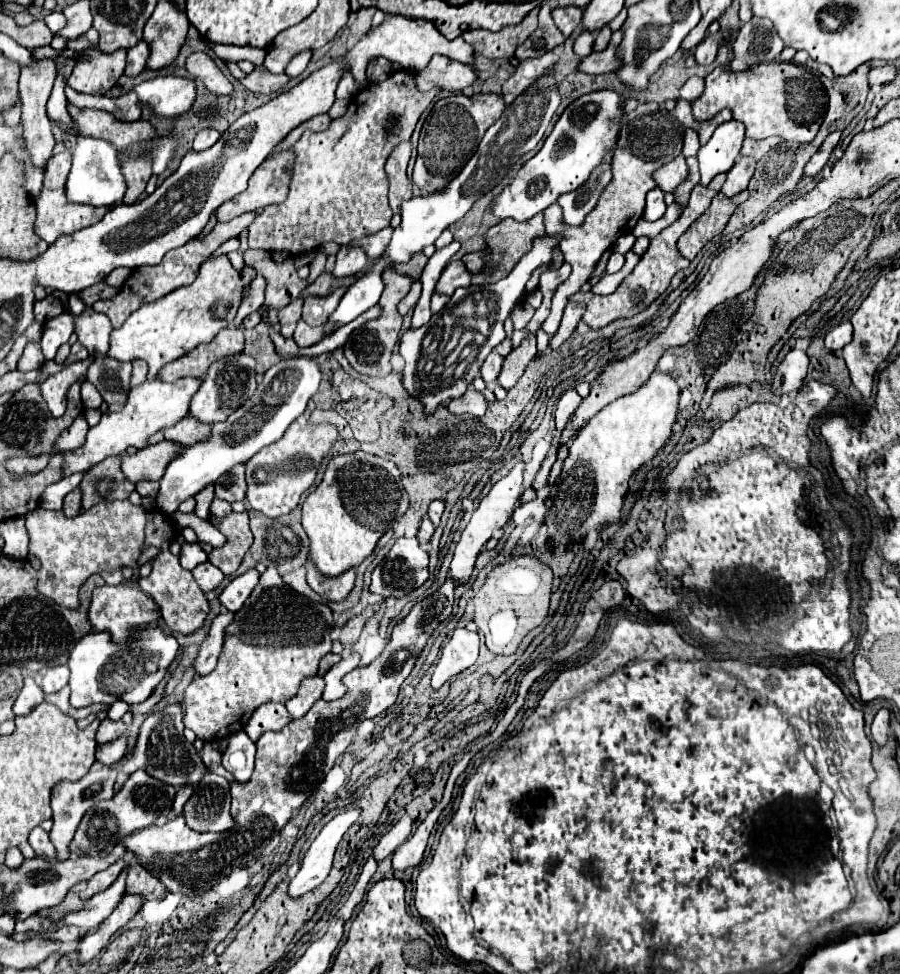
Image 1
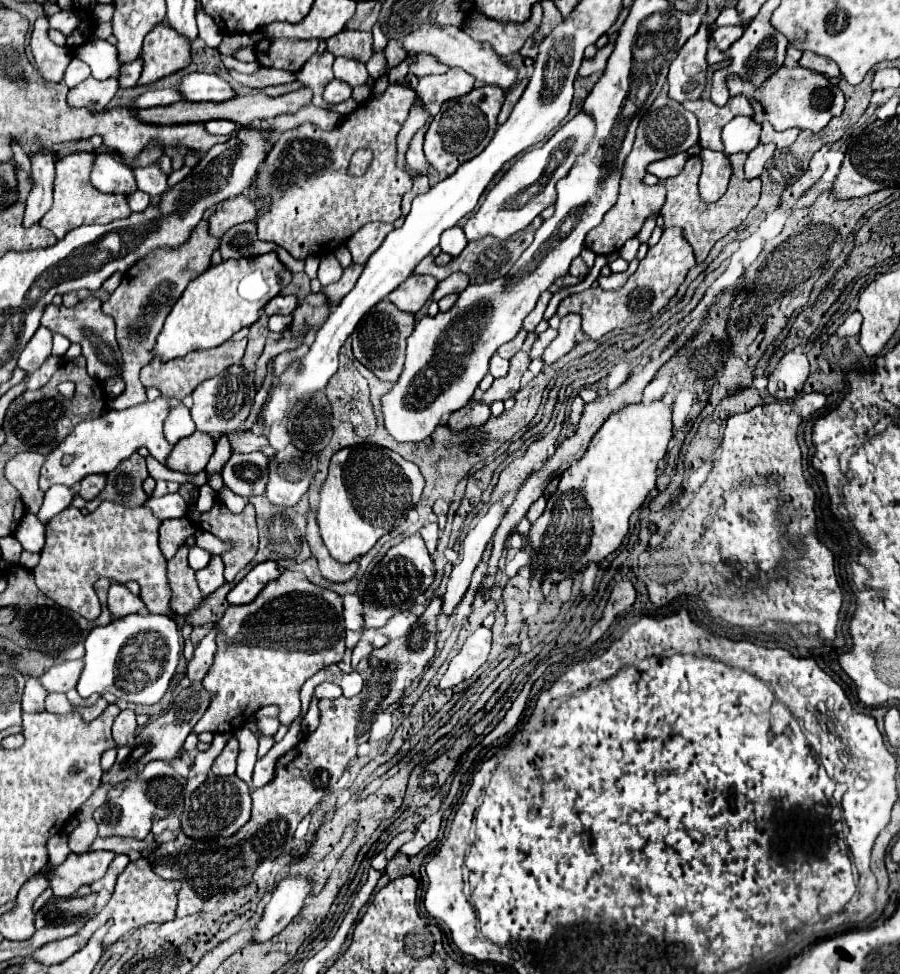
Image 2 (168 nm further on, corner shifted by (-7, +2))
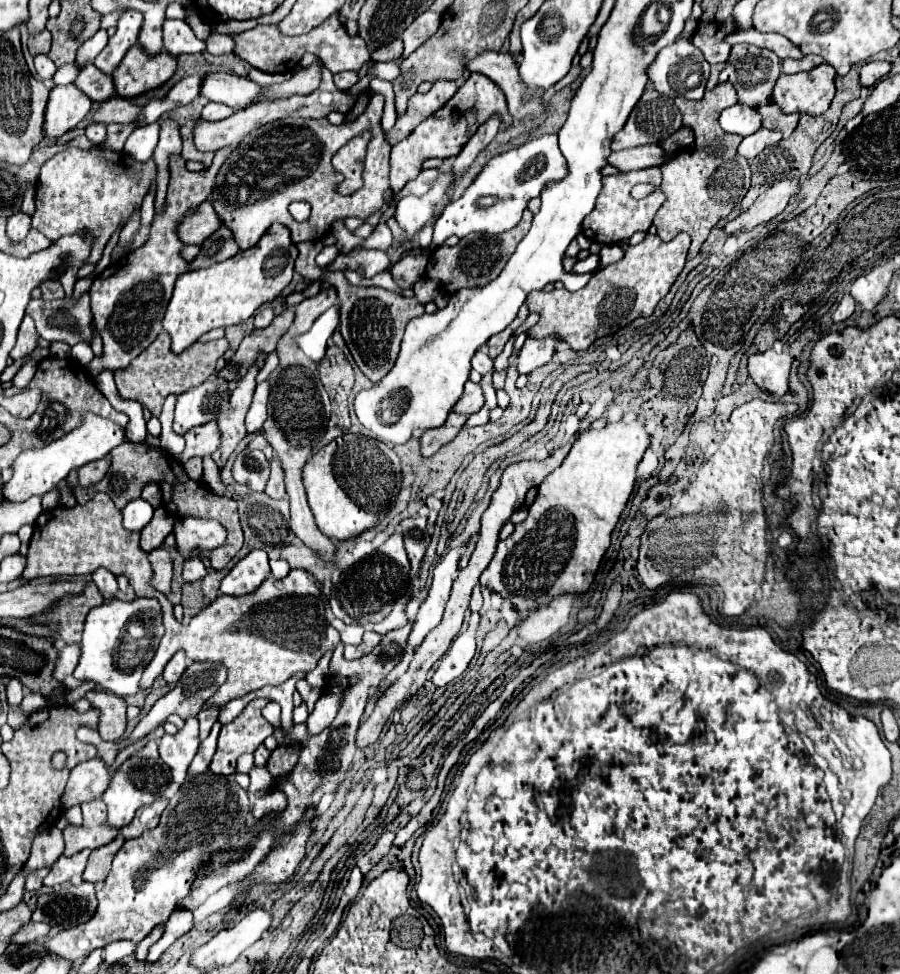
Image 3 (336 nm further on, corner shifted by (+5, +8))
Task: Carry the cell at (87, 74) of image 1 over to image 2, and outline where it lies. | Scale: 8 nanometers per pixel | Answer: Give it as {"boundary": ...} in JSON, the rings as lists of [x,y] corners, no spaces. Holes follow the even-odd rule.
{"boundary":[[[93,76],[85,78],[81,84],[77,84],[75,88],[69,90],[67,100],[71,106],[85,106],[85,108],[93,108],[93,110],[101,110],[109,104],[109,100],[117,94],[119,90],[119,82],[117,78],[107,78],[107,80],[97,80]]]}

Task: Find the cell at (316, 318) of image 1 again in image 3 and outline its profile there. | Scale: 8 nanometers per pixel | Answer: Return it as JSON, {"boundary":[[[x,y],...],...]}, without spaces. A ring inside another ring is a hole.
{"boundary":[[[274,351],[267,357],[264,367],[256,377],[256,383],[260,384],[266,379],[268,379],[269,374],[278,366],[278,364],[279,358],[277,352]]]}

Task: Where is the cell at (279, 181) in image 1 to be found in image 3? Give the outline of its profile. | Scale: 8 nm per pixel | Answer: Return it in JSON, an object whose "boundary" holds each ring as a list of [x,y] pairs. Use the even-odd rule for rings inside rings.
{"boundary":[[[205,200],[195,212],[189,212],[181,218],[175,232],[183,244],[203,244],[219,226],[221,220],[217,218],[217,212],[213,210],[211,202]]]}

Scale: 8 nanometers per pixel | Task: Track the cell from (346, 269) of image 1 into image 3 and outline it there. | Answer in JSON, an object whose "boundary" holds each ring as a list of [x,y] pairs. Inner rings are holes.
{"boundary":[[[329,288],[313,298],[303,300],[299,306],[295,306],[295,322],[291,324],[287,334],[283,334],[281,340],[277,342],[279,366],[269,374],[269,382],[271,382],[271,396],[269,396],[269,404],[267,404],[269,416],[263,424],[263,436],[277,452],[277,458],[285,472],[285,488],[287,488],[287,496],[291,500],[291,530],[309,548],[317,550],[319,556],[323,556],[325,560],[333,558],[335,544],[331,542],[331,538],[325,538],[325,534],[315,524],[315,518],[307,504],[305,488],[301,482],[301,468],[309,460],[313,446],[323,438],[323,434],[327,430],[327,422],[331,416],[331,404],[329,404],[329,396],[327,396],[323,384],[319,380],[317,364],[313,360],[309,360],[305,354],[301,354],[301,350],[297,350],[297,346],[293,344],[291,338],[295,334],[307,332],[311,328],[311,324],[315,322],[315,318],[319,318],[329,306],[333,306],[335,300],[337,300],[337,292],[335,292],[335,288]]]}

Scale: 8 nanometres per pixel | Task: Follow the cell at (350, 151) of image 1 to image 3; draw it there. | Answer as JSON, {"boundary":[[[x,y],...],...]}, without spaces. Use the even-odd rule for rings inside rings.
{"boundary":[[[373,94],[359,118],[339,126],[333,126],[327,118],[281,118],[253,130],[237,144],[237,148],[223,162],[209,200],[213,202],[221,224],[231,230],[239,250],[249,250],[255,246],[273,222],[289,226],[293,242],[299,244],[305,240],[321,240],[321,236],[329,232],[333,220],[337,218],[357,216],[365,220],[369,214],[381,210],[383,192],[389,190],[391,152],[391,146],[381,134],[383,102],[385,98],[381,94]],[[363,130],[371,130],[375,134],[367,148],[367,162],[363,172],[365,184],[355,194],[341,196],[335,192],[341,178],[333,172],[331,156],[337,152],[337,148],[345,146]],[[295,200],[311,204],[311,216],[305,222],[297,222],[291,214],[287,214],[287,206]]]}

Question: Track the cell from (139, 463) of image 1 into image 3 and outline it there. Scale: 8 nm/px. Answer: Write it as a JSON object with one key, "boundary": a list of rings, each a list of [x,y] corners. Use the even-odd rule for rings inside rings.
{"boundary":[[[207,422],[205,426],[197,426],[189,430],[189,434],[185,434],[185,440],[187,446],[181,456],[181,462],[189,460],[191,456],[201,456],[201,458],[211,456],[221,444],[221,430],[217,422]]]}

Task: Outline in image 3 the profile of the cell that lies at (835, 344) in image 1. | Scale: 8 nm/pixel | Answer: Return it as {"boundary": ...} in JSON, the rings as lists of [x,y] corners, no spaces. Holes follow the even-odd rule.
{"boundary":[[[847,294],[847,296],[841,300],[839,308],[835,310],[835,314],[833,314],[833,322],[843,322],[843,320],[847,320],[853,312],[855,312],[855,300]]]}

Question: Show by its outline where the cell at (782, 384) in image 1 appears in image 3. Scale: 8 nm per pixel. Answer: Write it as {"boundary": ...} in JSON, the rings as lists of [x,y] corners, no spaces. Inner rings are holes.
{"boundary":[[[765,350],[761,354],[749,356],[749,376],[761,390],[777,398],[781,398],[789,390],[789,372],[791,356],[785,352],[779,354],[775,350]]]}

